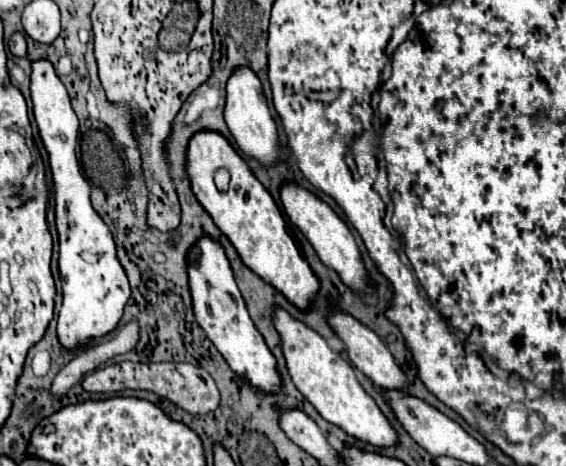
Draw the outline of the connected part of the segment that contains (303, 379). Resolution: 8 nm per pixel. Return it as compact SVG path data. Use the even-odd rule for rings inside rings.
M274 306L272 322L276 332L280 334L286 368L292 376L294 386L318 410L318 414L324 420L340 426L346 434L354 436L356 440L364 440L380 448L396 444L394 428L388 424L376 402L364 392L348 360L330 350L330 346L318 332L308 328L304 322L292 318L282 306Z

